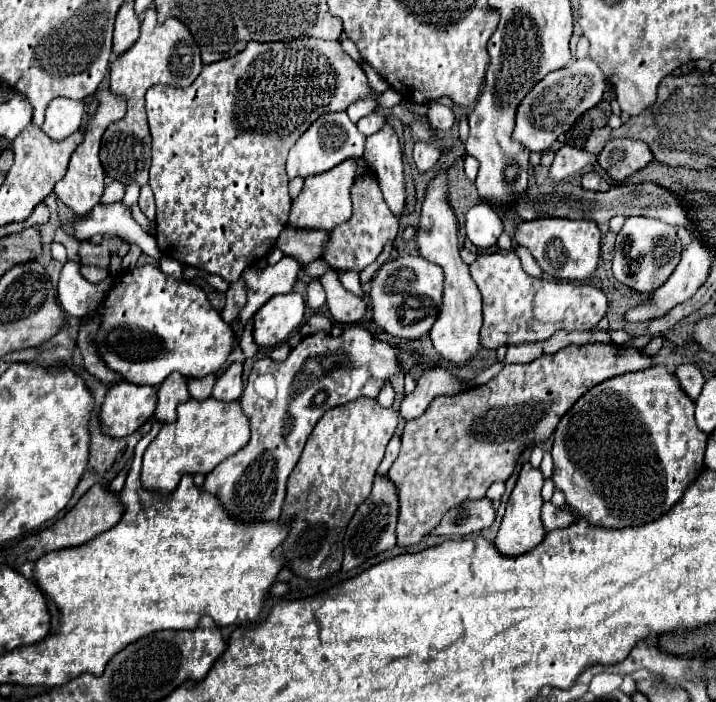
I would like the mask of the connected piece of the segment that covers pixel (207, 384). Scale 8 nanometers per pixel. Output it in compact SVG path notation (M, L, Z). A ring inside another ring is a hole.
M210 374L208 378L192 378L192 380L188 380L188 390L190 390L192 398L206 400L212 394L214 384L216 384L216 376L214 374Z

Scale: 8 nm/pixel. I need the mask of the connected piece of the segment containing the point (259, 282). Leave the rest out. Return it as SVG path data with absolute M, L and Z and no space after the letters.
M284 256L278 264L266 266L262 272L246 268L242 276L248 284L248 302L240 312L240 322L246 324L248 318L252 318L272 296L292 292L302 270L304 264L292 256Z

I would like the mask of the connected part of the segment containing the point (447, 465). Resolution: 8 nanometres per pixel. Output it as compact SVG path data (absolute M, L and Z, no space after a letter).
M602 342L572 344L558 350L556 354L540 356L528 364L508 364L488 384L472 388L466 394L434 398L420 418L406 422L400 456L388 470L388 478L398 486L400 496L400 516L396 528L398 546L412 546L420 542L440 524L440 518L446 510L450 510L452 506L462 506L470 498L484 498L492 482L506 482L514 472L516 460L522 454L524 446L546 440L554 432L556 422L560 422L566 410L586 390L608 378L638 372L650 368L652 364L654 356L648 356L634 346L622 348L620 344Z

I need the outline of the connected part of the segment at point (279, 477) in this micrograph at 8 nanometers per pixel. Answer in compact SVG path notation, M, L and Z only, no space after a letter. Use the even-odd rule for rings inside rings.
M352 326L346 328L338 338L326 334L326 332L316 332L312 336L306 336L284 362L274 362L270 358L262 358L254 364L248 384L240 396L240 406L242 412L248 416L250 422L250 440L248 444L238 450L234 456L226 458L220 462L204 482L204 490L218 496L228 514L242 518L242 520L276 520L280 516L284 496L286 496L286 480L296 466L302 448L306 444L306 438L310 436L312 428L316 422L322 418L322 414L334 406L352 402L360 396L376 398L380 388L384 386L386 380L402 366L412 366L416 358L412 354L398 354L394 346L388 342L376 340L366 328L362 326Z

